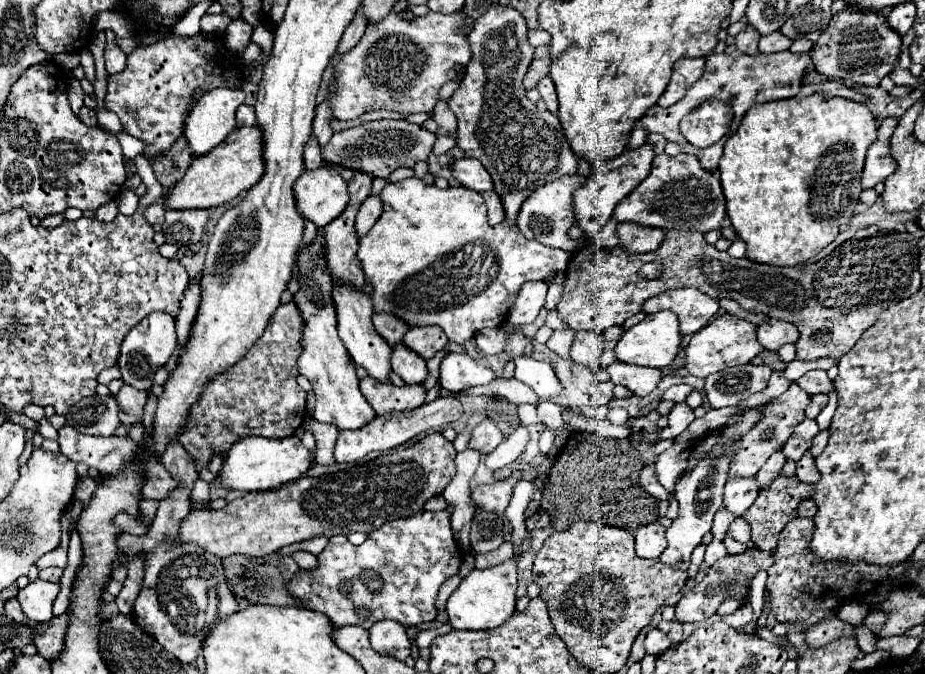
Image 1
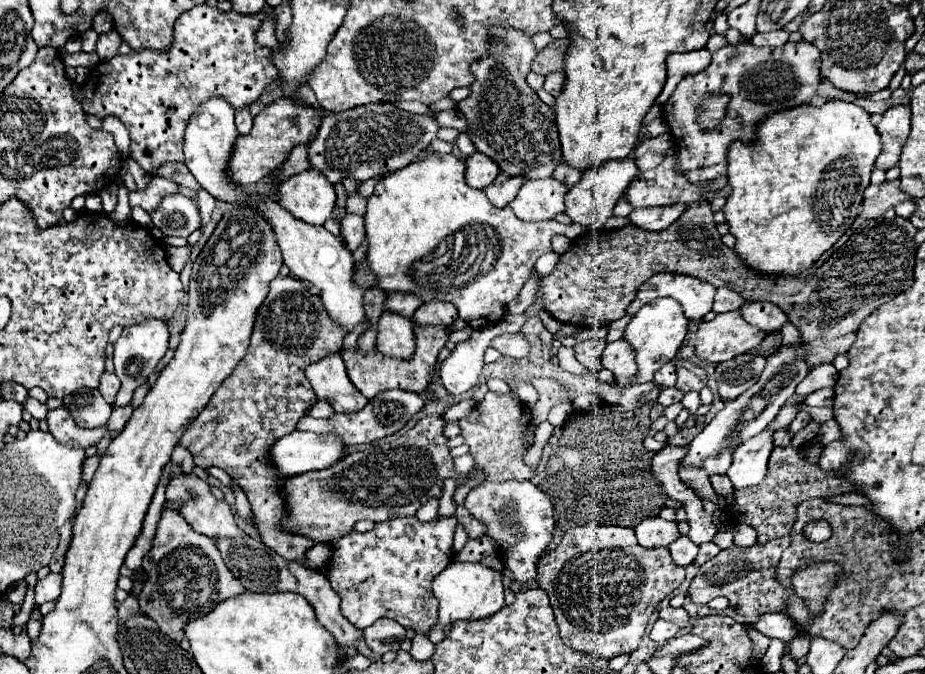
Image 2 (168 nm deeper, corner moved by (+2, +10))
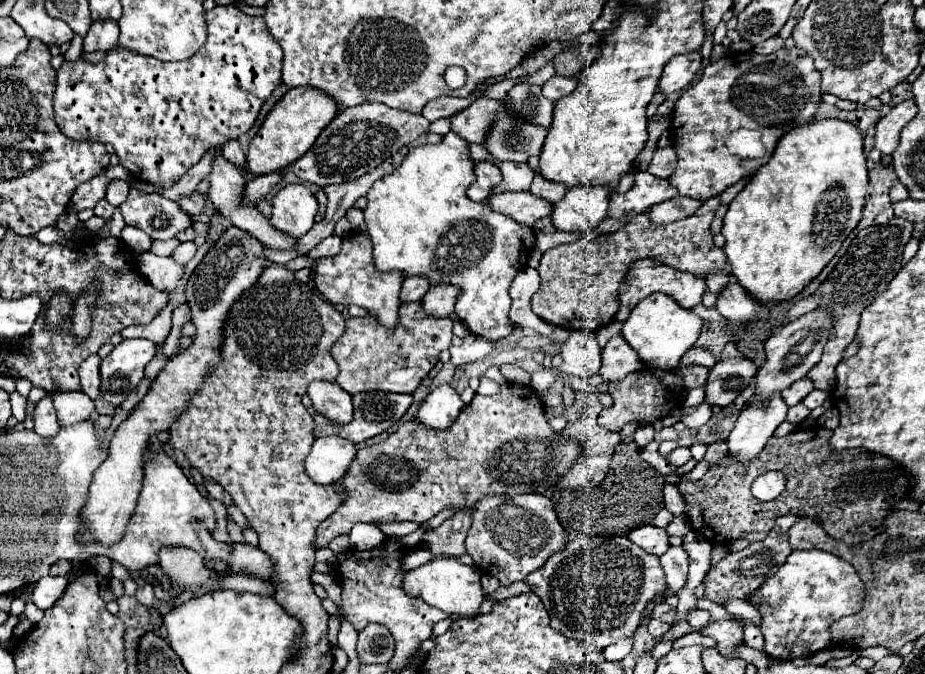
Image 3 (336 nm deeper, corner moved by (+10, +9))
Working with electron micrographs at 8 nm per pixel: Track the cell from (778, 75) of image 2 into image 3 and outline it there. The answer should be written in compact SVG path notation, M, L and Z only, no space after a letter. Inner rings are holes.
M782 48L768 56L738 52L710 62L702 80L688 88L682 98L678 98L676 110L672 114L678 166L670 178L670 184L678 190L680 196L702 202L722 194L728 186L764 166L784 134L812 122L820 102L820 72L814 68L812 58L802 48ZM750 128L760 132L764 150L756 150L754 154L740 154L736 142L730 140L738 130Z

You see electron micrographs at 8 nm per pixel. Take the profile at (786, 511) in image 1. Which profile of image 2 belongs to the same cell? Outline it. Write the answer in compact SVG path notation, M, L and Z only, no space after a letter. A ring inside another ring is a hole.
M794 447L774 449L768 461L768 473L764 481L754 489L734 491L734 505L730 511L732 519L744 521L746 525L754 527L760 543L768 543L772 539L788 535L796 507L802 501L806 501L806 497L830 497L830 495L854 491L854 485L850 485L850 481L842 481L840 477L834 477L834 473L822 471L818 465L808 465L804 457L806 453L802 449L794 449Z

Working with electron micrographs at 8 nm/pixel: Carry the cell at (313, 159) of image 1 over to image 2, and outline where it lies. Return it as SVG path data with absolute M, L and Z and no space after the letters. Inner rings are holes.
M296 145L290 151L290 157L286 159L286 163L282 165L282 179L292 177L294 173L300 173L300 171L306 171L308 167L310 167L310 163L308 163L308 145Z

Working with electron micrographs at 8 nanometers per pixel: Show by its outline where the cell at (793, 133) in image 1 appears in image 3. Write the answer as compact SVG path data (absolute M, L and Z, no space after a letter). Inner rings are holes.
M826 118L794 128L794 132L788 132L778 142L770 162L764 164L746 188L730 202L722 228L726 238L724 252L732 276L736 276L738 284L762 306L798 296L824 270L848 234L858 226L868 188L868 168L862 142L860 130L842 120Z

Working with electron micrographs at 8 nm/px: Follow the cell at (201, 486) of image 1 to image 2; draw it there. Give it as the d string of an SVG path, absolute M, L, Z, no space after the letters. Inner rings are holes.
M176 445L174 453L172 453L172 463L180 465L180 469L182 469L184 473L192 473L192 469L194 469L194 461L192 461L192 455L190 455L186 449L182 449L180 445Z

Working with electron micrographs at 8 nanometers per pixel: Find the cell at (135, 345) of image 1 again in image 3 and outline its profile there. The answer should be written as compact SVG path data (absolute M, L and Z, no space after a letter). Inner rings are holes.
M146 338L122 340L102 360L102 390L106 390L106 400L110 404L120 406L134 386L138 386L138 382L144 378L146 364L154 358L154 348L154 342Z

